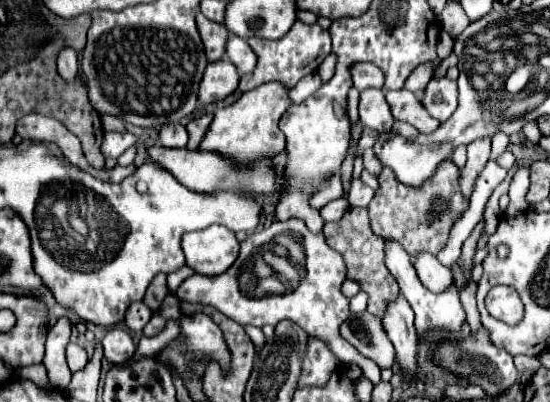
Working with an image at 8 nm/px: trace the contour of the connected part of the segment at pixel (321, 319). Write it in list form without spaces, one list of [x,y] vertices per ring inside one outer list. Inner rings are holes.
[[[288,219],[288,221],[276,221],[272,223],[270,227],[266,229],[260,229],[260,231],[254,231],[252,235],[248,235],[242,243],[240,243],[240,255],[238,255],[238,261],[234,262],[234,265],[222,273],[222,275],[216,275],[216,277],[204,277],[204,275],[198,275],[194,273],[192,277],[188,277],[176,291],[176,295],[182,299],[182,301],[188,301],[188,303],[204,303],[204,305],[210,305],[214,309],[218,309],[220,313],[224,313],[226,317],[234,319],[236,323],[240,325],[254,325],[254,327],[264,327],[264,325],[276,325],[284,319],[290,319],[294,323],[298,323],[310,337],[320,337],[320,341],[326,341],[328,347],[334,351],[336,359],[340,363],[348,363],[348,361],[354,361],[358,363],[358,367],[362,369],[362,375],[372,381],[374,385],[380,383],[380,369],[374,361],[368,361],[364,357],[360,357],[360,353],[340,337],[340,323],[348,317],[350,313],[350,305],[348,305],[348,299],[342,295],[340,287],[346,279],[346,265],[344,261],[340,259],[340,253],[336,251],[326,251],[328,243],[326,243],[326,237],[320,233],[312,233],[308,229],[308,225],[304,225],[304,221],[300,219]],[[286,231],[292,231],[292,233],[300,233],[302,235],[302,247],[306,255],[305,268],[306,277],[300,279],[298,287],[290,293],[284,293],[284,295],[266,295],[266,297],[256,297],[248,291],[246,287],[246,281],[252,277],[246,269],[246,265],[250,265],[248,269],[252,269],[256,263],[254,263],[254,253],[264,245],[264,241],[274,241],[276,235],[280,233],[286,233]]]

